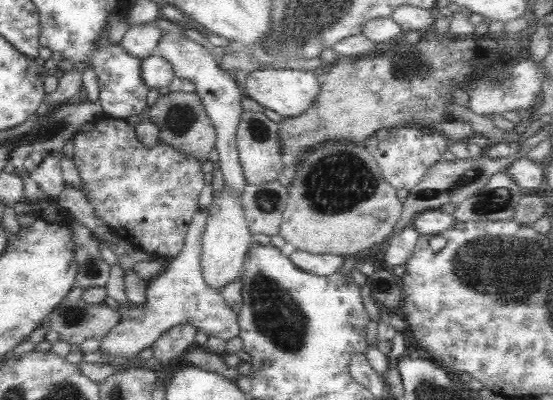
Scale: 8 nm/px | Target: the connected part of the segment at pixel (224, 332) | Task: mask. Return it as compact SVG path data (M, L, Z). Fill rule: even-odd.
M210 204L204 208L199 207L193 214L181 251L177 257L167 261L166 270L161 275L149 281L146 302L142 308L130 306L124 309L109 296L105 296L101 301L100 304L106 304L121 314L121 323L101 339L99 352L111 360L133 360L139 358L143 350L152 348L153 343L169 329L184 324L193 325L199 332L225 341L240 337L241 329L237 314L229 308L219 292L207 287L201 274L202 243L209 214Z

